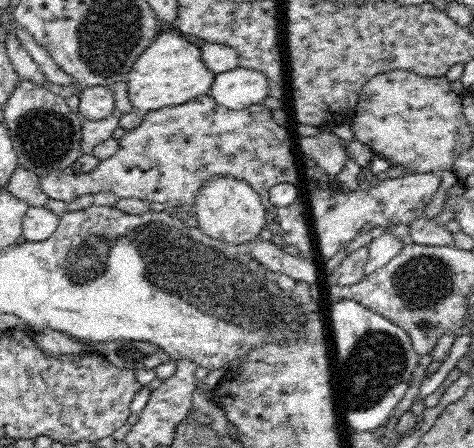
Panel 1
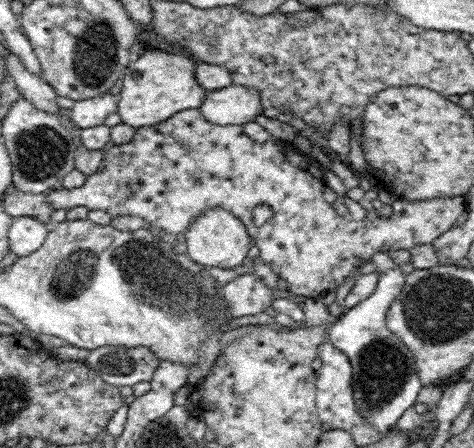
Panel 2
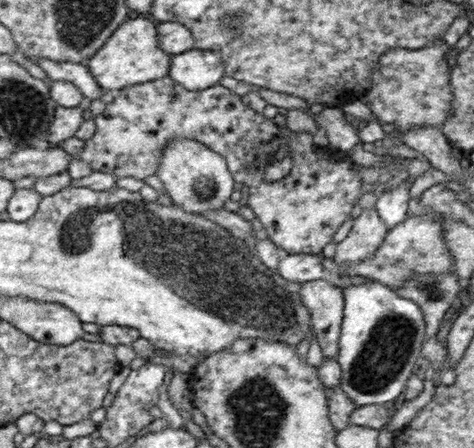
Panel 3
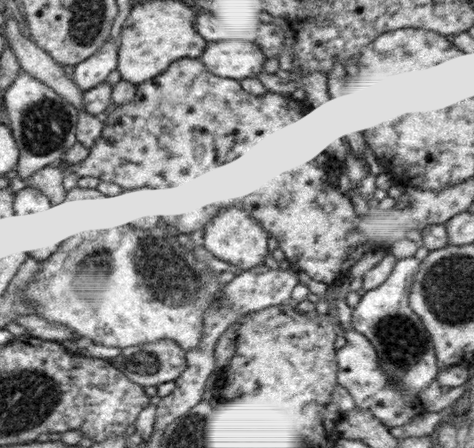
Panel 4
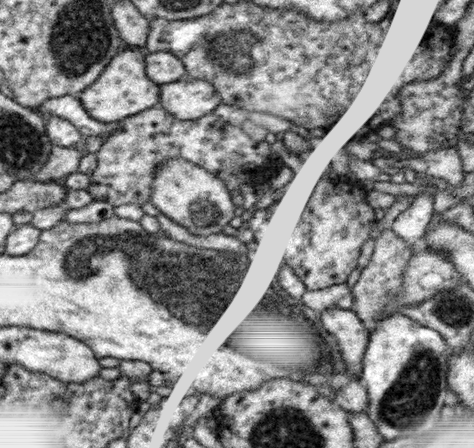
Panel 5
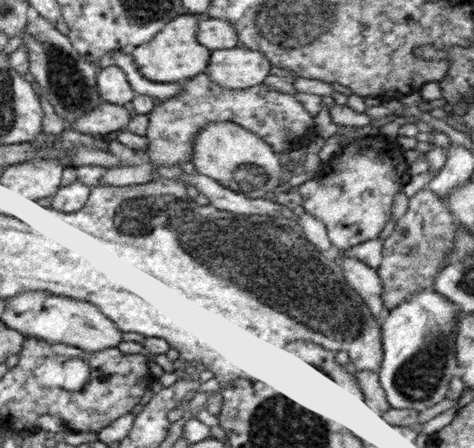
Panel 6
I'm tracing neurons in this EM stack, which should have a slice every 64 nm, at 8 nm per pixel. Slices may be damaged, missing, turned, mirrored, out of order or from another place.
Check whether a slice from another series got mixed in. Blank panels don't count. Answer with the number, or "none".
none

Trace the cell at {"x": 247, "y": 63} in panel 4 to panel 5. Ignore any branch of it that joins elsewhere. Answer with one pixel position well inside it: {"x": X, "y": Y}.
{"x": 188, "y": 100}

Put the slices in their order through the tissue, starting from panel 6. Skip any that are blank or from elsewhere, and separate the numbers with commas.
6, 5, 3, 1, 2, 4

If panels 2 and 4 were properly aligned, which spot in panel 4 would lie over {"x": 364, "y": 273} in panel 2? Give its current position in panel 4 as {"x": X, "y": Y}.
{"x": 382, "y": 256}

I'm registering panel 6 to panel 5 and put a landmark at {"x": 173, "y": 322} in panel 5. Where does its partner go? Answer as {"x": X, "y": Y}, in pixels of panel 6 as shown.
{"x": 209, "y": 282}

